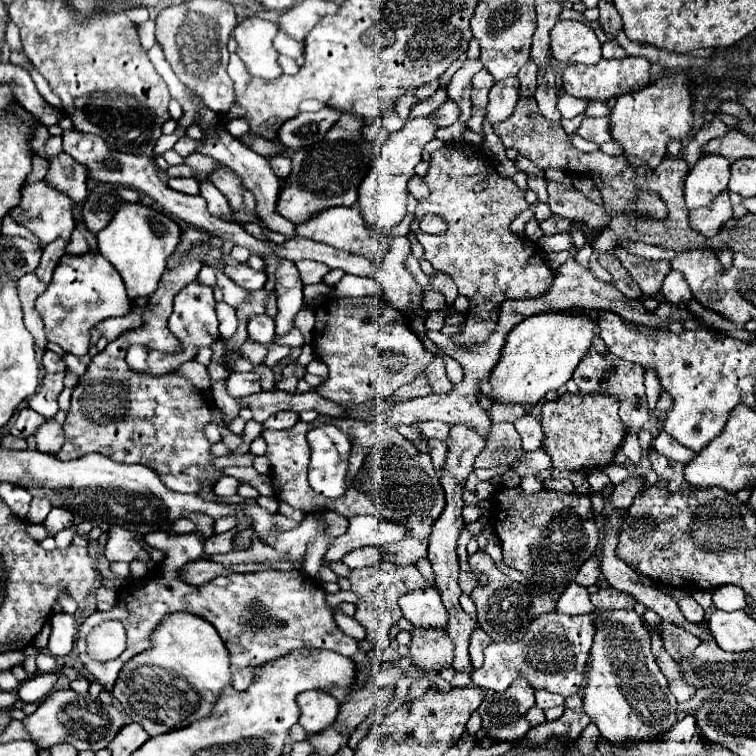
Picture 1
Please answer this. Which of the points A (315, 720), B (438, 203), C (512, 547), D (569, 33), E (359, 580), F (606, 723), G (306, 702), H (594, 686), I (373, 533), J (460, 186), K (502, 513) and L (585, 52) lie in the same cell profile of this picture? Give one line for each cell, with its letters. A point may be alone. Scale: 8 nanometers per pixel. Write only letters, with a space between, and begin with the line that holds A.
A G
B J
C K
D L
E
F H
I

